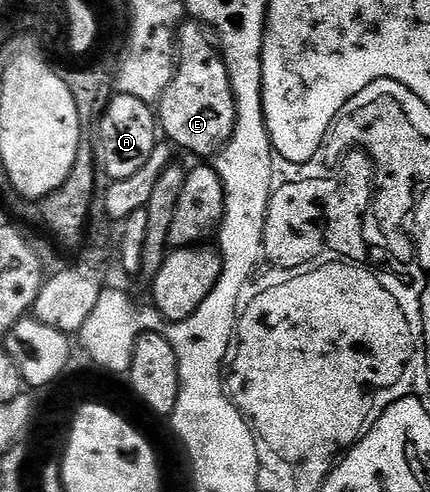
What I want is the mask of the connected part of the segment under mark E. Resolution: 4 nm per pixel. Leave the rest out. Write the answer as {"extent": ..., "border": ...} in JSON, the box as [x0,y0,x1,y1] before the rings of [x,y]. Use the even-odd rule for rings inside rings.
{"extent":[158,19,236,159],"border":[[[195,19],[185,20],[178,30],[176,74],[158,102],[158,125],[163,136],[165,133],[177,150],[185,149],[196,159],[215,158],[232,137],[236,126],[236,104],[226,63],[213,38]]]}

